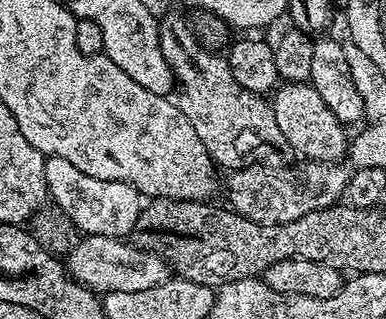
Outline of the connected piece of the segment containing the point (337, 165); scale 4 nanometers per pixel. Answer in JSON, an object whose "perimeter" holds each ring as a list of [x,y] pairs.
{"perimeter":[[[348,157],[337,162],[309,161],[299,170],[273,164],[251,164],[238,168],[225,183],[230,208],[263,226],[288,224],[299,220],[305,213],[336,206],[347,187],[352,186],[355,173],[361,171],[361,163],[355,163]]]}

